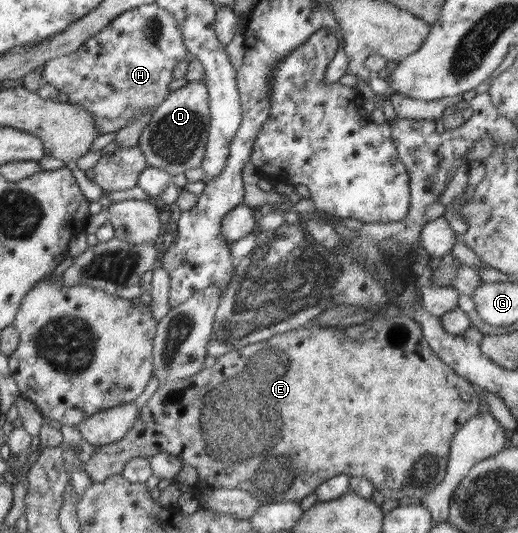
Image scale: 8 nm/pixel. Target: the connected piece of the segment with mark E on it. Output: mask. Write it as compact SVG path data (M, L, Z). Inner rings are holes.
M395 315L376 321L368 320L361 325L336 325L334 327L307 325L303 328L292 329L287 333L270 337L268 341L230 351L216 359L213 367L204 368L200 373L188 379L181 379L174 383L162 383L159 386L154 396L146 402L146 406L140 409L137 420L124 434L124 437L117 442L98 446L90 460L82 464L82 469L90 475L93 482L102 483L110 476L121 474L124 466L134 457L150 458L156 453L164 452L178 457L183 464L196 469L201 485L209 488L238 488L253 495L261 505L276 502L300 503L304 497L314 493L316 487L323 481L340 475L369 479L375 489L380 491L386 499L400 500L403 497L410 497L418 501L443 480L449 461L450 442L456 430L484 409L479 390L444 364L430 350L429 344L423 339L420 324L406 315Z

